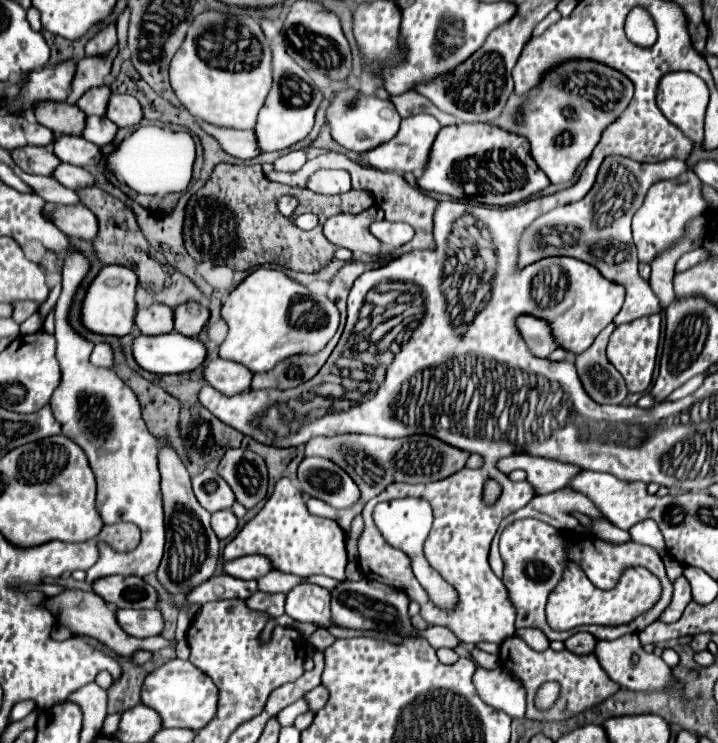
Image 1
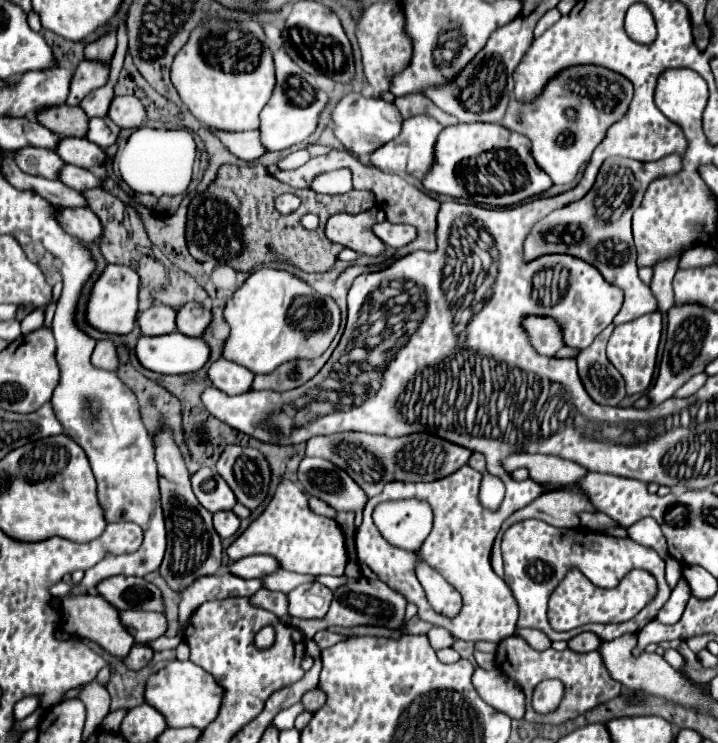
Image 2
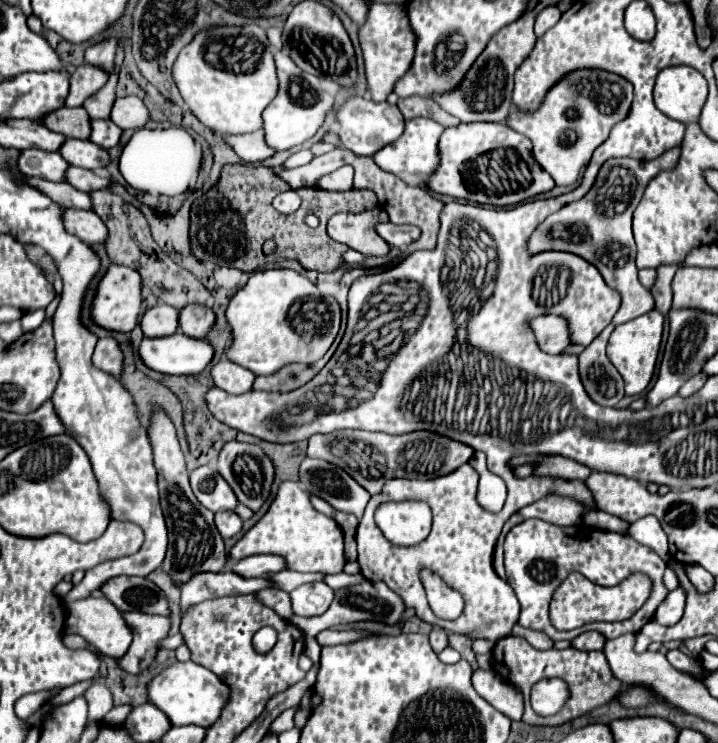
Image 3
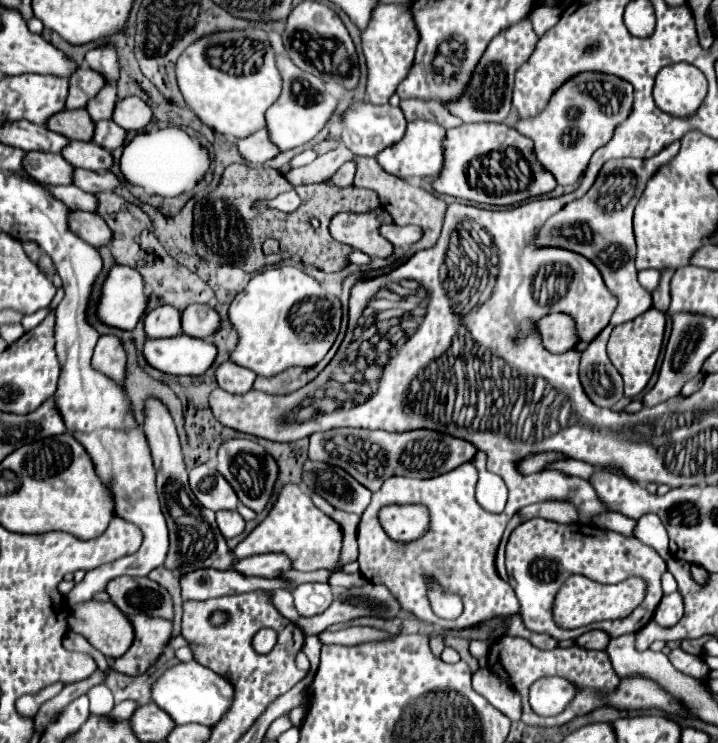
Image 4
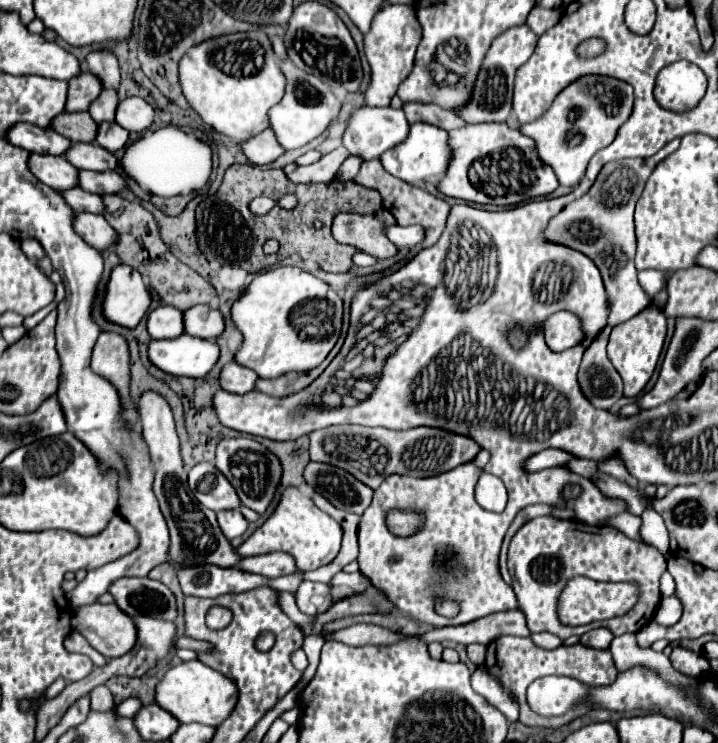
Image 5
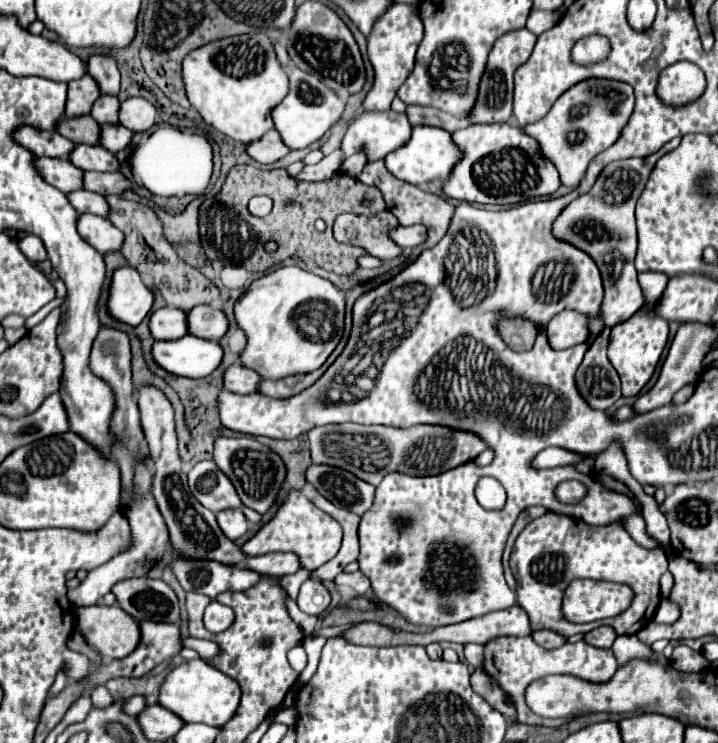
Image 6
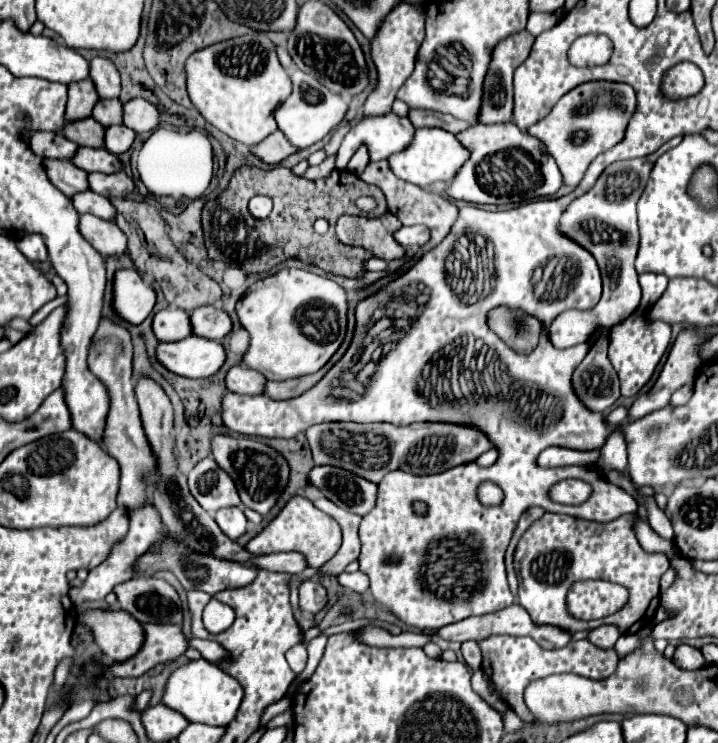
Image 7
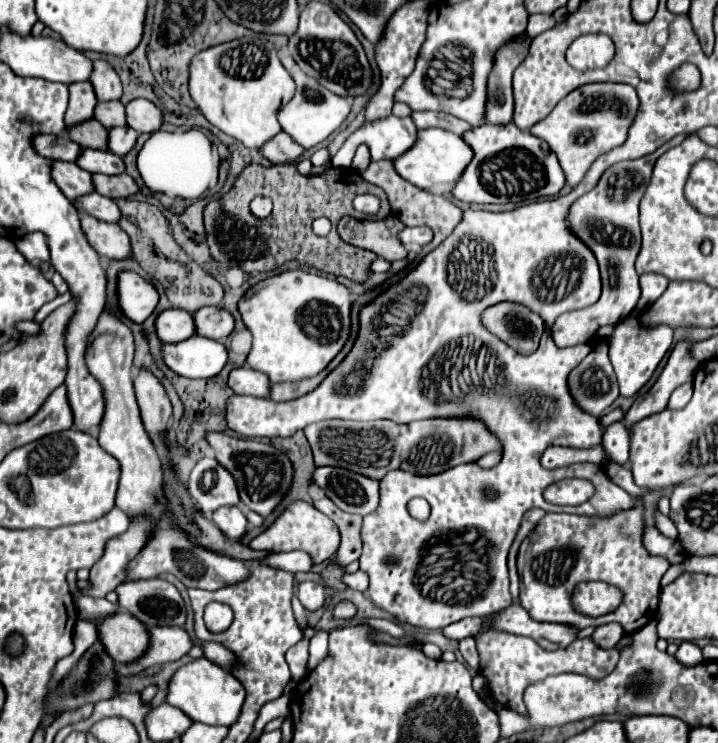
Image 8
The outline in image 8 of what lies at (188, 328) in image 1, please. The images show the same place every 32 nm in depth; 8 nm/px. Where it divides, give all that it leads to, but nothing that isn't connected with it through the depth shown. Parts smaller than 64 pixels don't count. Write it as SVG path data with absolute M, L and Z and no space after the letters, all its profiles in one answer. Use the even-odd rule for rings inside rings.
M216 306L200 308L198 312L194 312L194 322L198 336L218 342L226 340L234 330L234 316L228 310Z

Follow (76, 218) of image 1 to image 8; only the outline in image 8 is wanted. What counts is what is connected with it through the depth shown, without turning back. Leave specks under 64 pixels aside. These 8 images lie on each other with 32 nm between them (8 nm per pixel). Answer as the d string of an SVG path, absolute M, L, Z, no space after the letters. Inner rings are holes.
M82 214L82 228L90 242L90 246L108 260L126 260L130 258L132 246L128 240L128 234L118 224L106 224L96 220L94 216Z

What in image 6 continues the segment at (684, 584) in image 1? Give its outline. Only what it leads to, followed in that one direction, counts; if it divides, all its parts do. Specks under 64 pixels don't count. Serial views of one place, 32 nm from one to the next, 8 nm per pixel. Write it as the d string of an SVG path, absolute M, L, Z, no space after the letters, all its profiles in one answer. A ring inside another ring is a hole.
M661 600L654 616L654 622L670 624L670 622L674 622L678 616L680 616L680 610L678 610L676 604L672 604L672 602L668 602L668 600Z

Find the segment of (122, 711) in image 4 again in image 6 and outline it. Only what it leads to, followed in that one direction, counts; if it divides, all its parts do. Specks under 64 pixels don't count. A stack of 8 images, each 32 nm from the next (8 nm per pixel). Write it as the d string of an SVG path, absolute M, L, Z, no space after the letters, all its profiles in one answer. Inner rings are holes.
M134 696L134 698L128 698L128 700L126 700L124 712L126 712L126 714L140 714L144 706L146 706L144 696Z

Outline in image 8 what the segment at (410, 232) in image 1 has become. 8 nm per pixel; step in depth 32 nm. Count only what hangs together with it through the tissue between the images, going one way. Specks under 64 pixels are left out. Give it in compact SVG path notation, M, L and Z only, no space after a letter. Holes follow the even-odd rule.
M416 226L416 228L404 228L400 232L400 240L406 246L426 246L432 242L432 230L428 226Z

